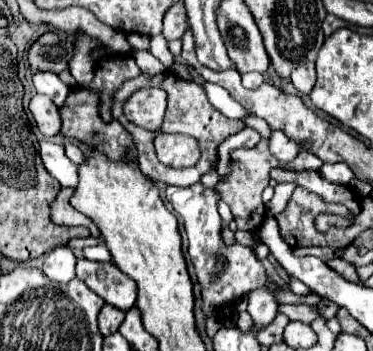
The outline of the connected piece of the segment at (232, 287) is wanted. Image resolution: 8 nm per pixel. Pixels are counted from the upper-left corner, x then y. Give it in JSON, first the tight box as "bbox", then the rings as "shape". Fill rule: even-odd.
{"bbox":[167,183,267,318],"shape":[[[201,183],[179,188],[179,186],[167,186],[167,200],[173,204],[175,212],[183,218],[185,230],[189,236],[189,258],[195,266],[197,280],[201,284],[201,296],[203,296],[203,312],[205,318],[211,318],[219,314],[225,306],[235,306],[237,300],[243,298],[243,294],[251,292],[253,288],[259,288],[267,282],[265,268],[261,260],[257,260],[255,252],[247,246],[227,246],[221,238],[221,230],[225,222],[221,220],[217,212],[219,196],[217,192],[209,188],[201,188]],[[217,258],[225,258],[225,264],[221,270],[217,270]]]}

